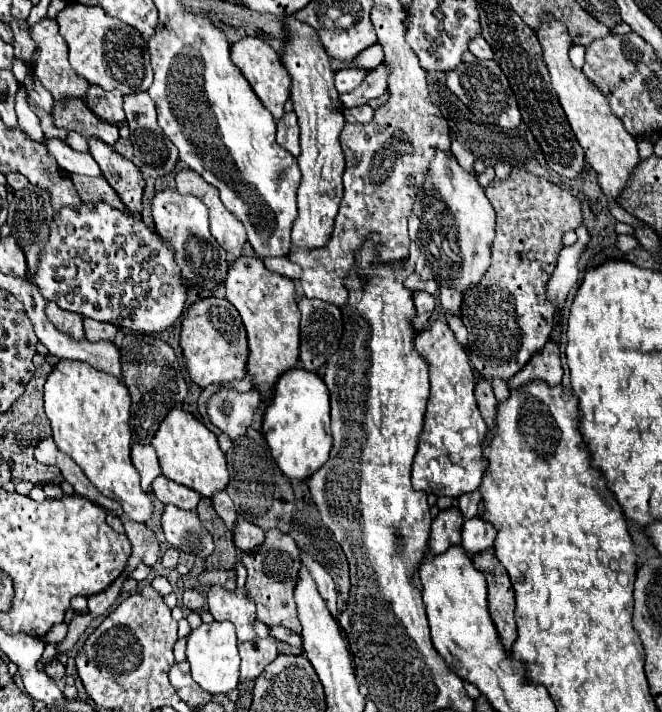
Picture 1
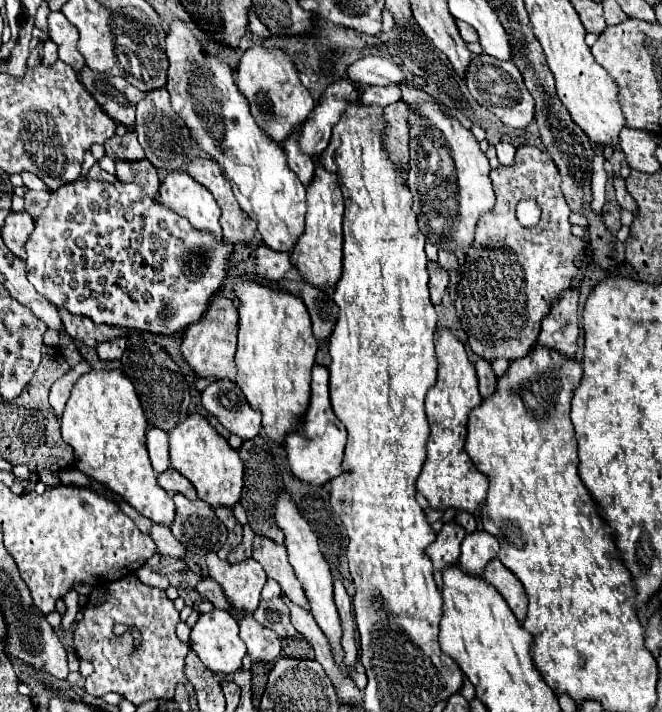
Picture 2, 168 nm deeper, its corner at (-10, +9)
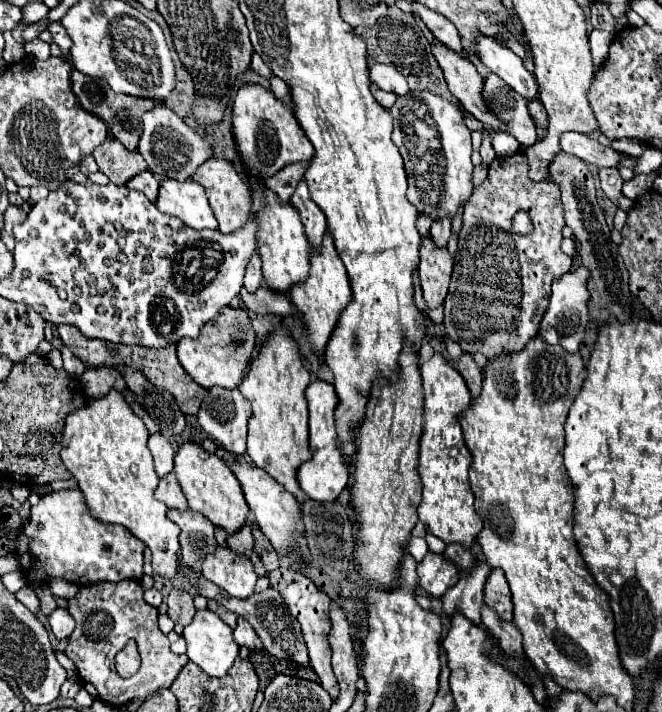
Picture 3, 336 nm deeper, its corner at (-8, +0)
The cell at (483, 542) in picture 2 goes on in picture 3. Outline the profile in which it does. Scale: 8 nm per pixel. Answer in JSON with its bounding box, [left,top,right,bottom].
[442,564,490,624]

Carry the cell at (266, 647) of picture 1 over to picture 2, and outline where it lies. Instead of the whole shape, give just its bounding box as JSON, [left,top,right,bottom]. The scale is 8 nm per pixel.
[238,615,282,661]

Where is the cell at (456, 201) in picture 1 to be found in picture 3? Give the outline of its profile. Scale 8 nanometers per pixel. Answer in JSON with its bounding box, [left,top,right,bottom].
[390,92,472,220]

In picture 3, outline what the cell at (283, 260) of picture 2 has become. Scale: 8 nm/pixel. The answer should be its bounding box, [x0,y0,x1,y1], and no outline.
[244,254,264,292]

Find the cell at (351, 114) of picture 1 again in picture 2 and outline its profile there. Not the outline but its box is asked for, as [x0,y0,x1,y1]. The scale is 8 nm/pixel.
[360,85,400,107]

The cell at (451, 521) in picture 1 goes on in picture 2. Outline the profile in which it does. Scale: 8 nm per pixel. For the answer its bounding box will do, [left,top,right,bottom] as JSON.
[428,521,466,571]

